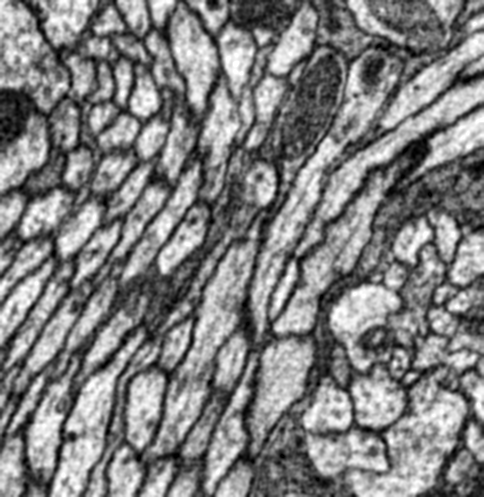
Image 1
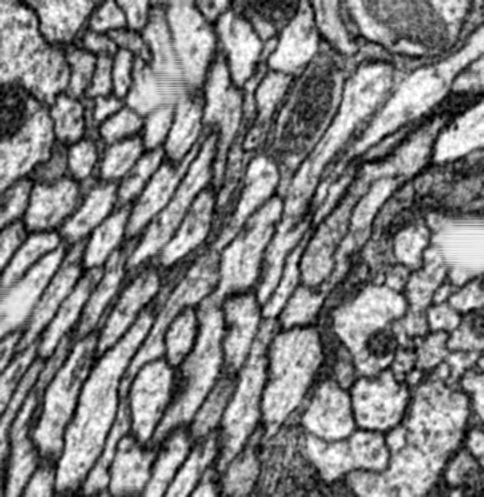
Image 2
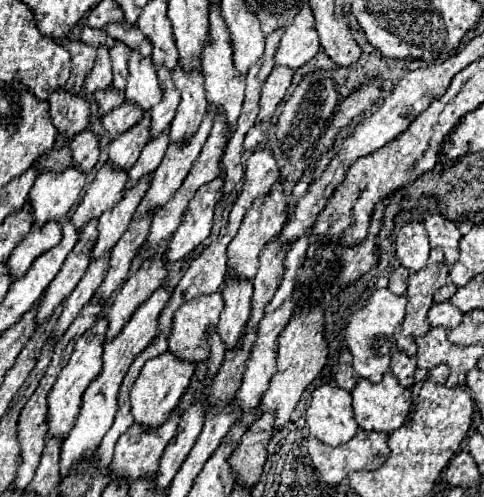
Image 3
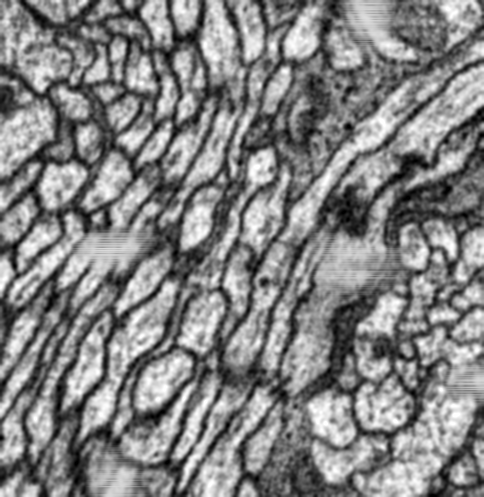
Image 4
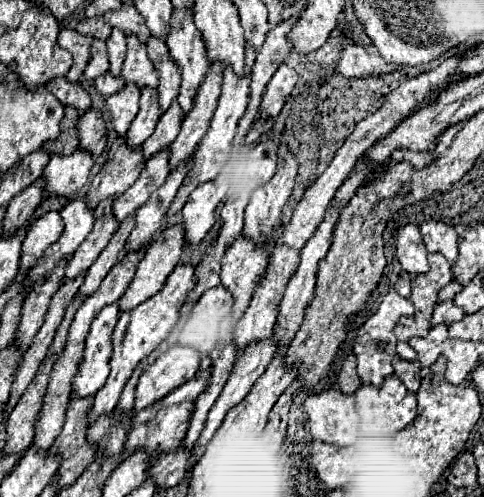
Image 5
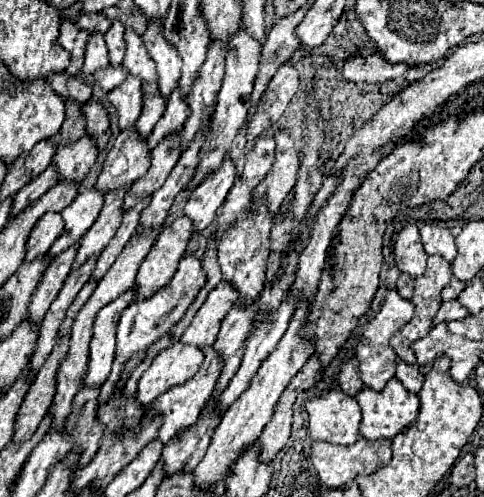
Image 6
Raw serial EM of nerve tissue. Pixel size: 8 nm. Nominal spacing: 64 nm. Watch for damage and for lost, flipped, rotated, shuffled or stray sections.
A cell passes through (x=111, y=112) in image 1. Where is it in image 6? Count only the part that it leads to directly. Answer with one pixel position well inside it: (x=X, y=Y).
(x=109, y=78)

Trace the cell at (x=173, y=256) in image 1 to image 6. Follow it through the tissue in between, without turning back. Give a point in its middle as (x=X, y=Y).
(x=202, y=206)

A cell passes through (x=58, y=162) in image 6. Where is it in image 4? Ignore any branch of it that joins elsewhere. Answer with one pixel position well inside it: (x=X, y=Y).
(x=59, y=184)

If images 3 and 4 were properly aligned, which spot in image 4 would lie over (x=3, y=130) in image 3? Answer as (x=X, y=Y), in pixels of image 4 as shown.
(x=3, y=130)

